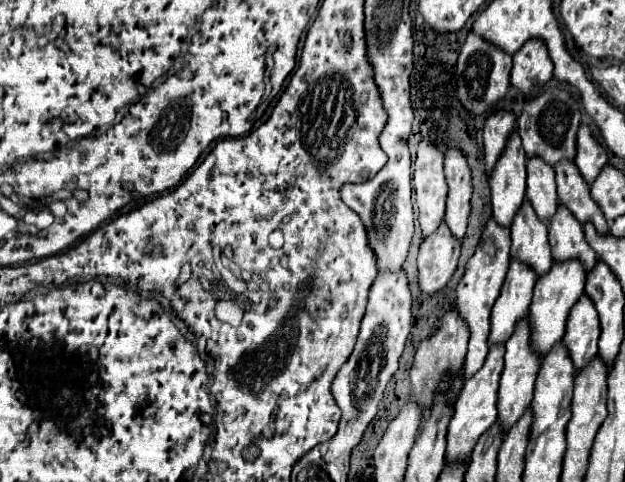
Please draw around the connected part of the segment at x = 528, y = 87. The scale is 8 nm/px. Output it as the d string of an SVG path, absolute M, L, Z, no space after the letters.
M528 39L520 51L514 55L514 67L510 75L510 83L522 93L540 93L544 85L552 79L554 63L544 47L542 39Z

